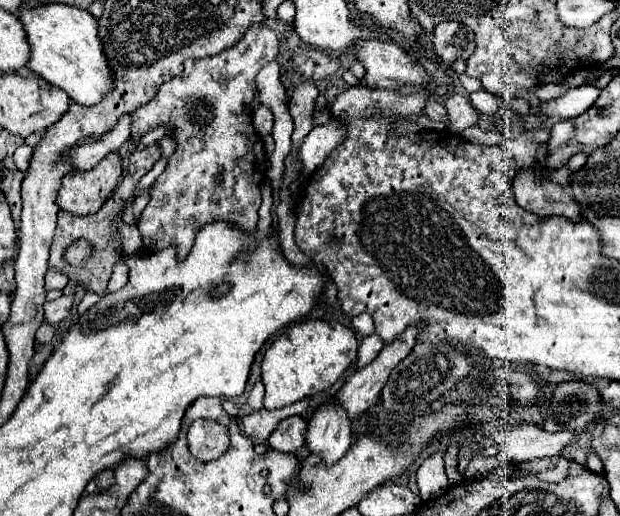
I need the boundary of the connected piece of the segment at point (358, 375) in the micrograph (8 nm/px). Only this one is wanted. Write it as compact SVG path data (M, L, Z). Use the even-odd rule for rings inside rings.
M409 326L409 330L405 330L401 336L397 336L391 344L385 344L385 348L379 352L379 356L377 356L369 366L357 370L357 372L339 388L339 392L335 394L335 400L341 402L341 406L345 406L345 410L347 410L347 414L349 414L351 420L357 418L361 412L365 412L369 406L373 406L373 404L379 400L381 390L383 390L383 386L385 386L385 382L387 382L391 370L393 370L403 358L409 356L409 352L411 352L411 348L415 346L415 342L417 342L417 326Z

